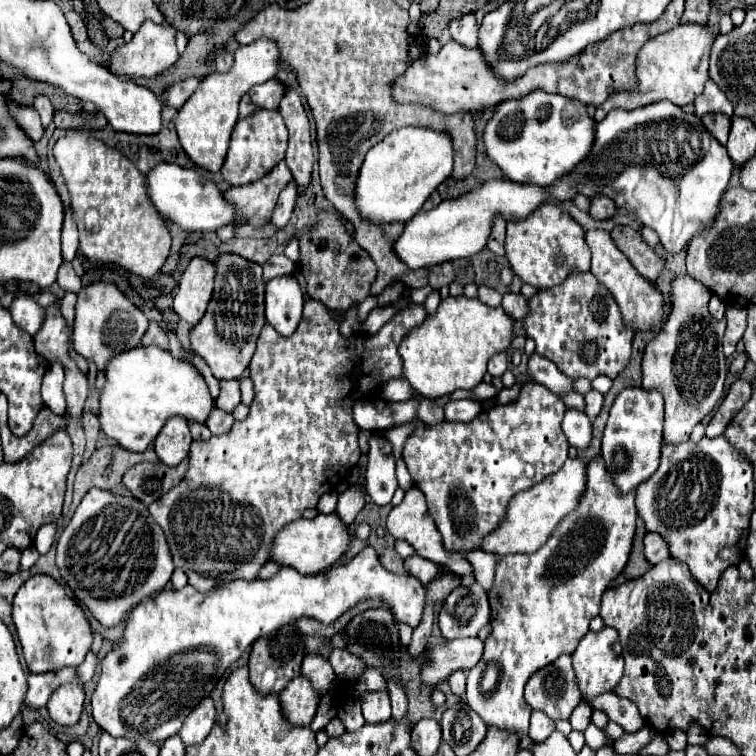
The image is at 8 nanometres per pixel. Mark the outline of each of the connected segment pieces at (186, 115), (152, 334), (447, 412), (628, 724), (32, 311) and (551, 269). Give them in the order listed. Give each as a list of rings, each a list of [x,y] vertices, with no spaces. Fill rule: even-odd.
[[[258,40],[256,44],[240,46],[234,54],[234,68],[226,74],[214,72],[202,80],[198,90],[190,96],[190,100],[180,108],[176,118],[176,132],[180,138],[180,144],[184,152],[190,156],[190,160],[208,170],[218,172],[224,164],[224,156],[228,150],[230,132],[238,120],[238,102],[244,92],[248,92],[248,86],[262,84],[270,80],[278,70],[278,48],[274,42]]]
[[[150,322],[148,330],[146,330],[144,338],[142,338],[142,344],[144,344],[144,346],[154,344],[154,346],[166,350],[166,348],[168,348],[168,332],[166,332],[164,328],[160,328],[158,322]]]
[[[454,400],[444,406],[444,418],[448,422],[470,422],[480,414],[482,406],[476,400]]]
[[[618,694],[598,696],[598,700],[594,700],[592,708],[604,710],[610,716],[610,720],[620,724],[626,732],[636,732],[644,724],[644,718],[640,716],[638,706],[632,700],[626,700]]]
[[[20,296],[12,302],[10,316],[18,328],[22,328],[28,334],[36,334],[44,320],[44,308],[40,308],[32,298]]]
[[[540,204],[524,220],[508,222],[506,258],[514,274],[534,288],[552,288],[562,284],[572,268],[590,270],[590,248],[584,240],[584,228],[570,214],[550,204]]]

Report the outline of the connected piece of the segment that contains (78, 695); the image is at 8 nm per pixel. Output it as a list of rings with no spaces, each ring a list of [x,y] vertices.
[[[62,684],[46,708],[56,724],[74,726],[84,710],[84,688],[80,684]]]

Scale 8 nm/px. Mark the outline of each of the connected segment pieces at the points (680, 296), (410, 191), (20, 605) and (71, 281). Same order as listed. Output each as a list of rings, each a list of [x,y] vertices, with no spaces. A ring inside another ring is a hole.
[[[690,276],[672,284],[674,310],[662,332],[646,346],[642,358],[642,390],[660,392],[666,404],[664,442],[686,442],[696,424],[714,410],[724,394],[726,358],[722,352],[724,322],[716,322],[708,312],[710,290]]]
[[[406,126],[390,132],[382,142],[372,146],[362,162],[356,178],[354,204],[362,220],[382,226],[392,222],[408,222],[430,194],[442,184],[454,166],[452,134],[448,130]]]
[[[34,574],[28,578],[14,596],[12,620],[18,630],[24,660],[30,672],[50,672],[64,666],[80,666],[90,652],[94,630],[82,610],[64,588],[48,574]]]
[[[62,264],[62,266],[60,266],[60,270],[58,270],[58,280],[56,280],[56,282],[58,282],[60,288],[66,290],[66,292],[78,292],[78,290],[82,288],[82,282],[80,282],[80,278],[76,276],[72,264]]]

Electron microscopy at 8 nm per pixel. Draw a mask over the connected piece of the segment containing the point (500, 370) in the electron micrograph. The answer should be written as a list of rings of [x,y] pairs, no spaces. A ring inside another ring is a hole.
[[[498,354],[498,356],[492,356],[490,358],[490,364],[488,364],[488,372],[492,374],[492,376],[502,376],[504,372],[506,372],[506,368],[508,368],[508,358],[506,358],[506,354]]]

